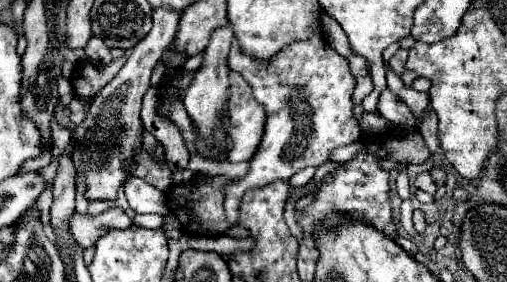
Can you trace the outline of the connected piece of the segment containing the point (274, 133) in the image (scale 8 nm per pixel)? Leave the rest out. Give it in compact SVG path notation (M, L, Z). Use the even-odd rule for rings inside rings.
M315 30L307 40L293 40L271 60L259 60L245 54L235 38L227 62L231 70L239 72L247 80L253 98L267 114L261 144L249 160L249 172L243 178L225 184L225 218L231 226L237 226L241 214L239 206L247 190L265 188L275 180L289 180L307 166L319 168L331 162L331 150L359 140L361 128L353 116L351 102L355 76L351 74L347 60L323 40L319 30Z

